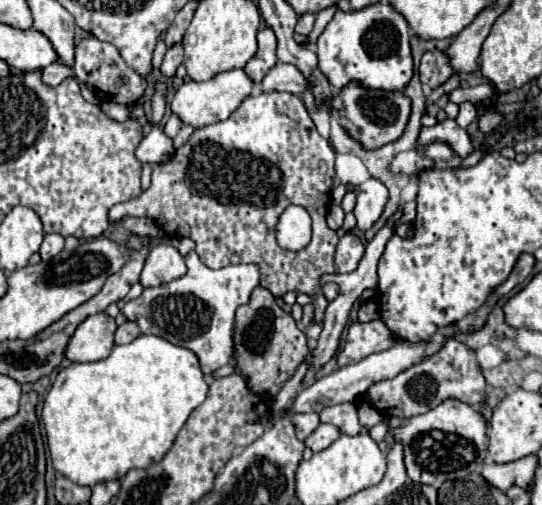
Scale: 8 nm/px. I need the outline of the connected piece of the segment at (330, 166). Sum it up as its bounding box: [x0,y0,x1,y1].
[109,91,337,297]

